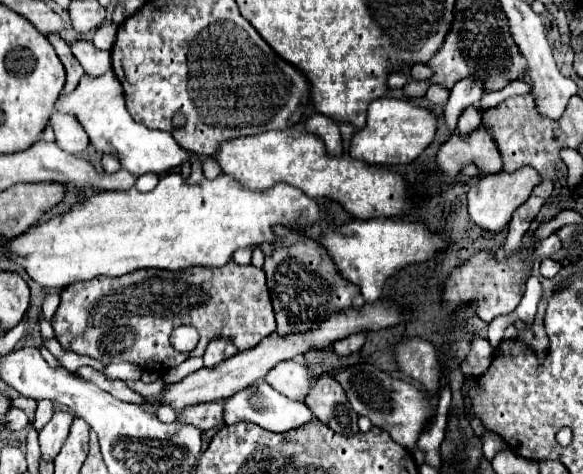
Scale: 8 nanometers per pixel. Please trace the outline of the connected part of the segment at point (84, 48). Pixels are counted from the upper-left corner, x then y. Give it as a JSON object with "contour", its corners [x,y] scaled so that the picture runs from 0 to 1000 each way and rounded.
{"contour":[[[129,86],[122,95],[122,108],[146,146],[146,158],[153,162],[180,158],[190,146],[190,112],[160,99],[160,91],[153,86]]]}

